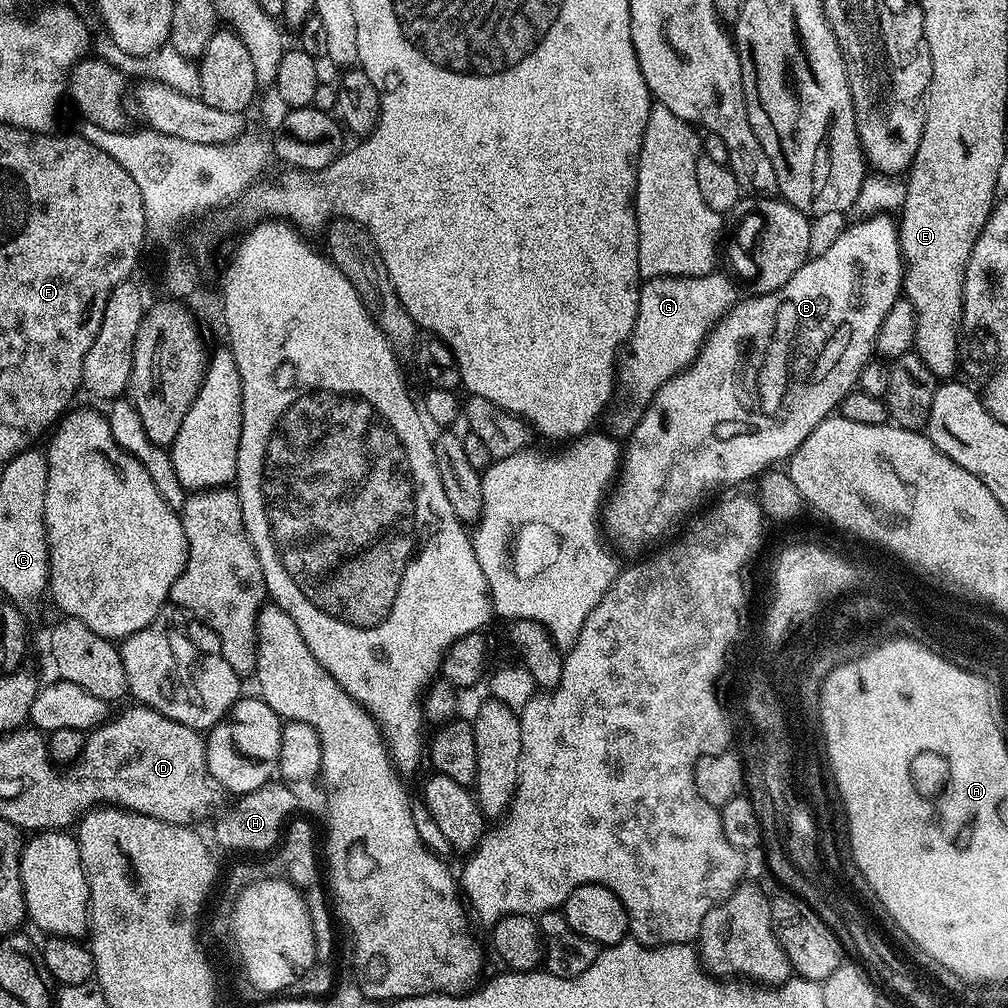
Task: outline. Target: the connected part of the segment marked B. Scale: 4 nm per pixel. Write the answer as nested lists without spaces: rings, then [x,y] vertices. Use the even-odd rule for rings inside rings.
[[[888,214],[869,215],[860,218],[857,224],[852,224],[841,236],[836,236],[828,244],[825,252],[817,251],[804,265],[776,292],[765,296],[757,295],[756,300],[749,304],[741,303],[738,309],[733,309],[711,332],[704,341],[696,360],[684,371],[679,372],[669,384],[664,384],[658,394],[649,402],[635,428],[626,440],[626,447],[622,452],[622,467],[618,473],[618,485],[611,495],[608,511],[610,510],[610,524],[614,531],[624,540],[632,544],[640,544],[643,540],[656,540],[663,532],[668,532],[707,492],[716,492],[719,488],[728,488],[731,484],[740,484],[743,480],[751,481],[759,477],[760,473],[771,469],[781,460],[787,461],[791,455],[810,436],[810,432],[818,427],[822,421],[831,417],[840,407],[847,392],[853,391],[859,385],[860,371],[868,363],[874,352],[876,335],[880,332],[886,314],[890,314],[890,306],[901,299],[904,283],[904,270],[900,254],[900,233],[895,219]],[[764,340],[772,340],[764,348]],[[740,368],[744,372],[756,372],[756,392],[740,392]]]

